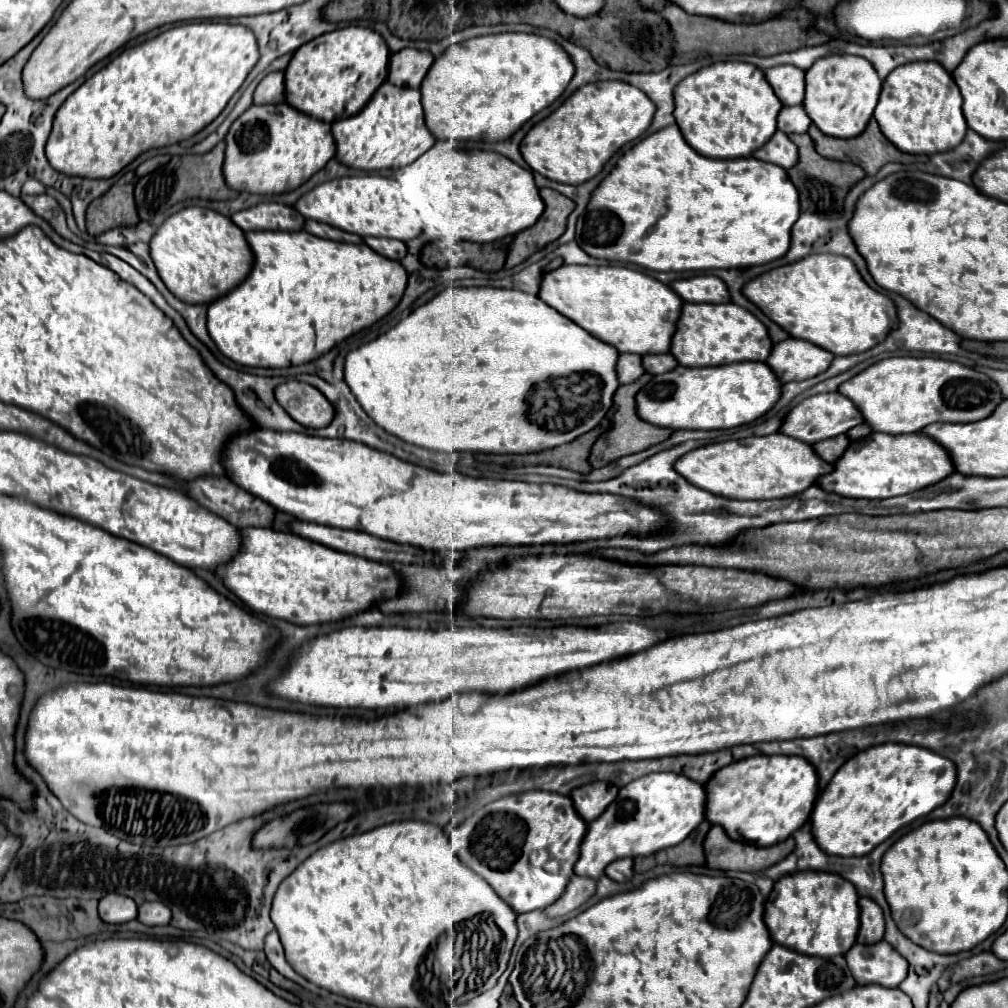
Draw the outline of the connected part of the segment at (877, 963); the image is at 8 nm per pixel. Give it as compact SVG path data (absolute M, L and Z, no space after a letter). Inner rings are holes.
M888 941L876 945L856 943L846 953L846 961L858 985L878 983L882 987L898 987L908 973L906 959Z

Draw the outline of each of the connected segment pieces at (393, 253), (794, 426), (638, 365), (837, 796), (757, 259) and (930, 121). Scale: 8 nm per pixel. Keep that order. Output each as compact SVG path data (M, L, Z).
M364 237L364 243L374 249L376 253L388 257L388 259L394 259L394 261L400 261L404 255L406 255L406 245L398 239L382 239L382 237Z
M820 393L820 395L806 397L794 409L790 409L782 427L780 427L780 433L812 445L816 441L842 435L842 433L846 433L848 429L852 429L860 423L862 423L862 415L856 411L856 407L850 399L846 399L840 393Z
M620 353L618 363L616 363L616 373L618 373L618 381L620 383L632 383L636 381L644 369L642 369L642 357L640 355L632 355L632 353Z
M898 743L870 747L848 759L816 799L810 815L814 839L828 855L868 855L900 827L944 805L952 785L956 785L956 767L930 749Z
M670 125L660 129L658 133L648 135L640 143L636 143L630 151L626 151L616 167L610 171L610 175L594 189L588 207L584 215L578 219L576 225L576 243L596 259L608 259L608 261L622 261L622 263L634 263L650 271L710 271L710 269L734 269L734 267L752 267L752 265L764 265L774 259L780 259L788 247L790 247L790 229L798 221L800 215L800 203L798 203L798 191L788 179L786 171L778 165L758 161L754 157L742 157L742 159L710 159L700 153L696 153L682 137L678 125Z
M936 61L906 63L894 69L882 83L882 93L874 109L880 131L904 153L932 155L954 149L966 135L962 95L950 73Z

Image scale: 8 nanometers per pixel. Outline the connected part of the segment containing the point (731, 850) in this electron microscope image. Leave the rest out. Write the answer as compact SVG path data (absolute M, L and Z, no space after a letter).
M712 825L712 829L706 835L706 861L710 869L720 871L750 871L760 873L784 857L788 857L794 851L794 839L790 837L784 843L772 845L772 847L756 847L748 843L732 841L724 827Z

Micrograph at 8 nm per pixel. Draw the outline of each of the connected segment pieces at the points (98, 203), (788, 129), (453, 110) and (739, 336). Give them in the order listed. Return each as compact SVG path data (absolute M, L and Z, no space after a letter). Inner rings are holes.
M128 171L108 189L108 193L104 193L104 197L92 201L86 215L90 235L96 237L108 229L120 225L134 225L140 221L134 203L134 185L136 175L134 171Z
M802 105L796 107L782 107L778 113L778 129L786 135L790 133L806 133L810 127L810 117L806 115Z
M498 33L468 39L460 45L450 45L426 73L420 91L426 115L426 125L436 139L446 141L488 141L508 139L522 123L538 111L552 105L570 85L576 73L572 57L554 39L532 33Z
M684 303L670 345L670 353L680 365L686 367L708 367L736 361L766 361L770 349L772 341L766 327L750 311L734 303Z

